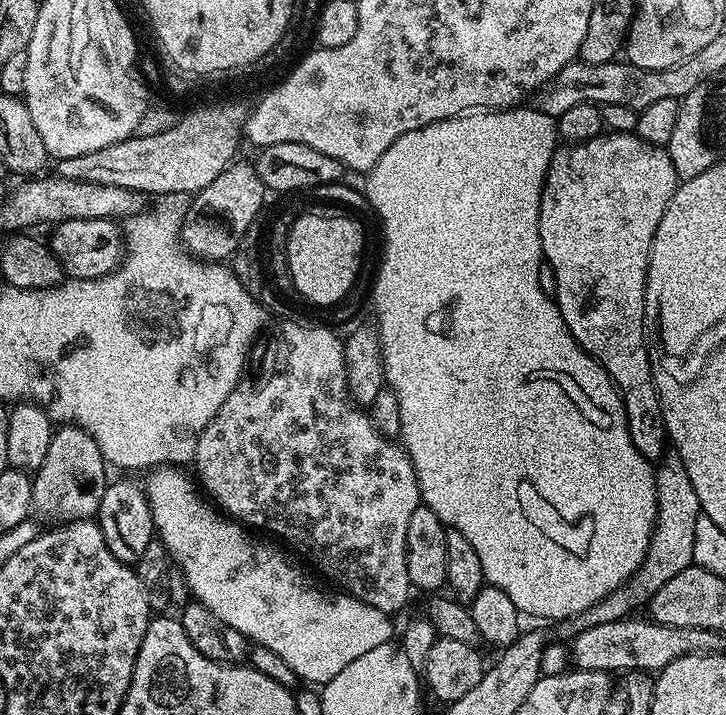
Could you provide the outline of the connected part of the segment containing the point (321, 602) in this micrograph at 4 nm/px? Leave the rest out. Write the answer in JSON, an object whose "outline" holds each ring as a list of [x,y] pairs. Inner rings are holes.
{"outline":[[[157,466],[147,476],[146,491],[153,529],[175,567],[180,567],[183,583],[195,603],[206,606],[225,629],[241,632],[249,636],[252,644],[261,644],[278,654],[301,681],[323,686],[334,678],[334,674],[346,670],[354,658],[362,658],[362,654],[374,650],[374,646],[382,646],[393,639],[392,624],[388,621],[391,619],[385,613],[360,600],[331,600],[323,596],[314,585],[308,584],[298,569],[288,565],[287,558],[278,549],[268,544],[255,544],[237,521],[217,511],[202,495],[197,481],[191,475],[188,477],[184,470],[176,466]]]}

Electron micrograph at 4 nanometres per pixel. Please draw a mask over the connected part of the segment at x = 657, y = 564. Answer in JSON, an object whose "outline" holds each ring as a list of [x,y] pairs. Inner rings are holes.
{"outline":[[[675,450],[665,451],[655,465],[656,473],[656,524],[652,527],[652,537],[648,553],[640,571],[636,573],[630,586],[625,586],[607,596],[605,600],[592,608],[587,608],[576,616],[567,616],[559,621],[558,628],[565,636],[565,641],[572,641],[582,630],[590,630],[590,626],[602,626],[602,622],[614,622],[625,619],[635,604],[647,605],[648,601],[674,574],[682,574],[682,570],[693,567],[692,551],[694,550],[694,528],[702,515],[698,494],[694,494],[694,482],[690,482],[690,474],[686,474],[686,466],[682,466],[682,458]]]}

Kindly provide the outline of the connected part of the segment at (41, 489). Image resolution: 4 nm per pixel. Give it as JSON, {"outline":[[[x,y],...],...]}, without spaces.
{"outline":[[[65,423],[52,434],[46,462],[32,476],[32,506],[37,517],[49,516],[56,526],[75,520],[92,520],[100,511],[102,494],[108,488],[110,476],[104,473],[106,461],[100,447],[77,425]]]}

